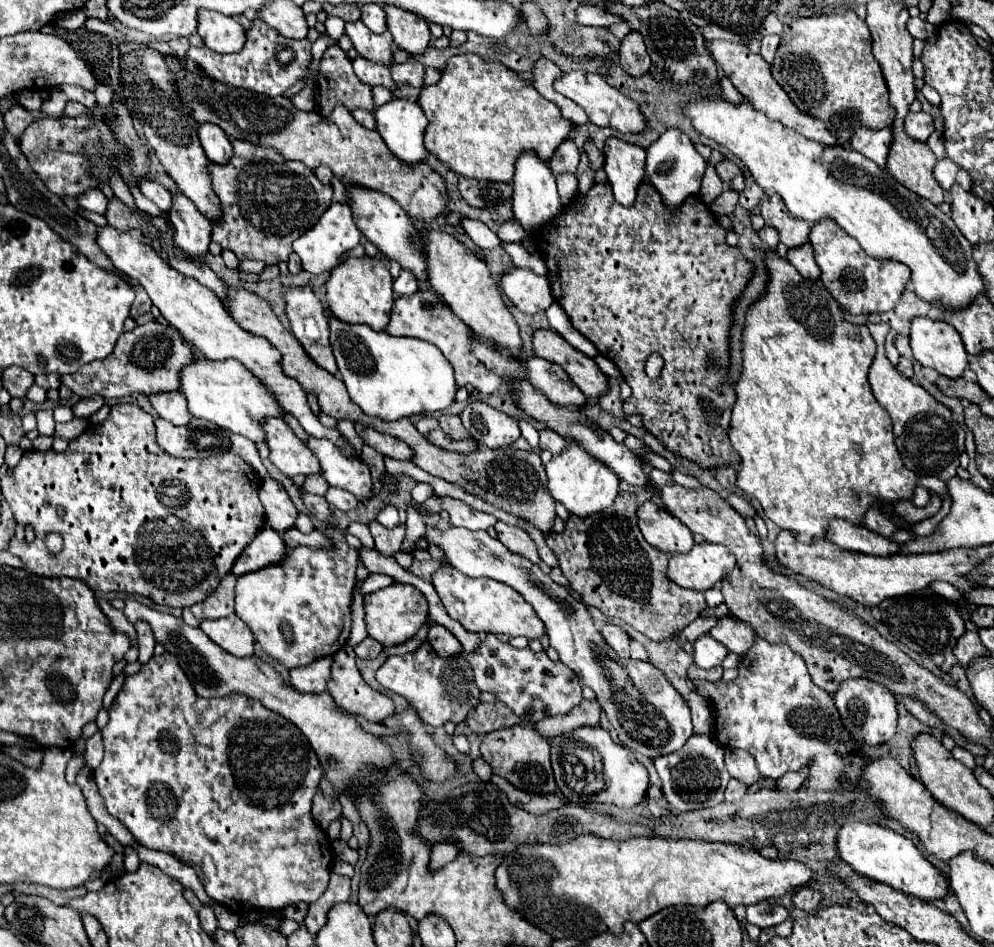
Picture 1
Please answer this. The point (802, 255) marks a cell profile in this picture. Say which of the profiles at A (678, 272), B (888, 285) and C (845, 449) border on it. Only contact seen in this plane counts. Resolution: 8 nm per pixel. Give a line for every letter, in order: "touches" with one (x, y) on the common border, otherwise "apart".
A: apart
B: touches (814, 258)
C: touches (799, 272)

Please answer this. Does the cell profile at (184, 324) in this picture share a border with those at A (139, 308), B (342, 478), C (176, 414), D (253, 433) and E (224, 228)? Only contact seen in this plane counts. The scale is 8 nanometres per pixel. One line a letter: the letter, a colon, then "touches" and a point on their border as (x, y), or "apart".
A: touches (144, 291)
B: touches (335, 443)
C: apart
D: touches (250, 372)
E: apart

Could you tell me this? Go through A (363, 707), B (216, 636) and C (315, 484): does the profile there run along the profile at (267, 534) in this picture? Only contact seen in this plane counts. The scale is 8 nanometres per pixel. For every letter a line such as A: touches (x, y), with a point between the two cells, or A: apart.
A: apart
B: apart
C: apart

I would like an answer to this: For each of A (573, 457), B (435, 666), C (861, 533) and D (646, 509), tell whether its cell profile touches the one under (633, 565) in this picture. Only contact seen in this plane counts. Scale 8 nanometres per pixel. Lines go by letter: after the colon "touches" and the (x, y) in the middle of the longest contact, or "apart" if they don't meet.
A: touches (599, 510)
B: apart
C: apart
D: touches (645, 538)

